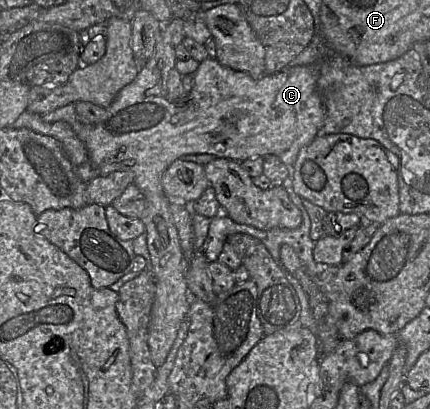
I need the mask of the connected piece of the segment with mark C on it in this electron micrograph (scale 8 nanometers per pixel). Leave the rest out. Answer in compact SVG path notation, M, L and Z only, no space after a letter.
M161 23L161 38L156 44L153 55L144 65L140 65L136 78L122 88L106 108L103 120L96 124L83 124L77 118L75 103L41 115L45 122L63 121L71 126L76 136L85 145L97 176L106 176L115 171L132 172L133 184L145 197L146 208L140 219L145 226L151 273L156 288L148 325L147 343L152 363L156 368L165 362L181 323L186 320L191 302L185 280L186 260L170 213L170 200L161 185L165 170L175 160L192 154L210 154L237 162L275 155L292 169L300 150L317 136L326 116L323 98L317 86L319 64L286 67L279 72L253 79L246 72L233 70L221 65L217 58L208 57L199 63L199 67L193 74L194 86L190 94L177 102L170 102L167 99L168 75L175 67L177 58L175 48L162 40L164 25Z

